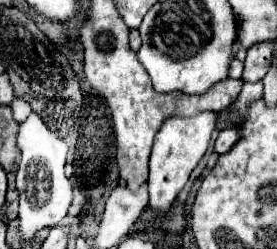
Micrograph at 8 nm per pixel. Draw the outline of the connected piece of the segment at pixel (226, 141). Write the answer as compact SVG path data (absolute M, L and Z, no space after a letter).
M222 129L220 135L218 135L218 139L216 139L216 143L214 143L214 151L216 151L218 155L222 155L222 153L226 153L236 141L238 141L236 129Z

